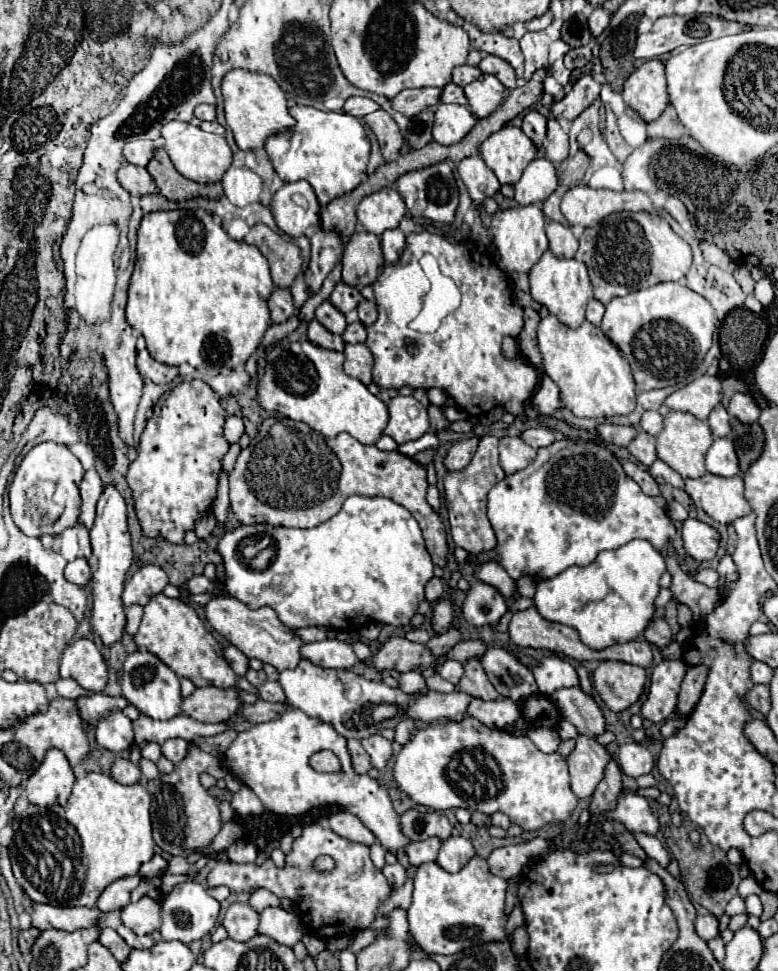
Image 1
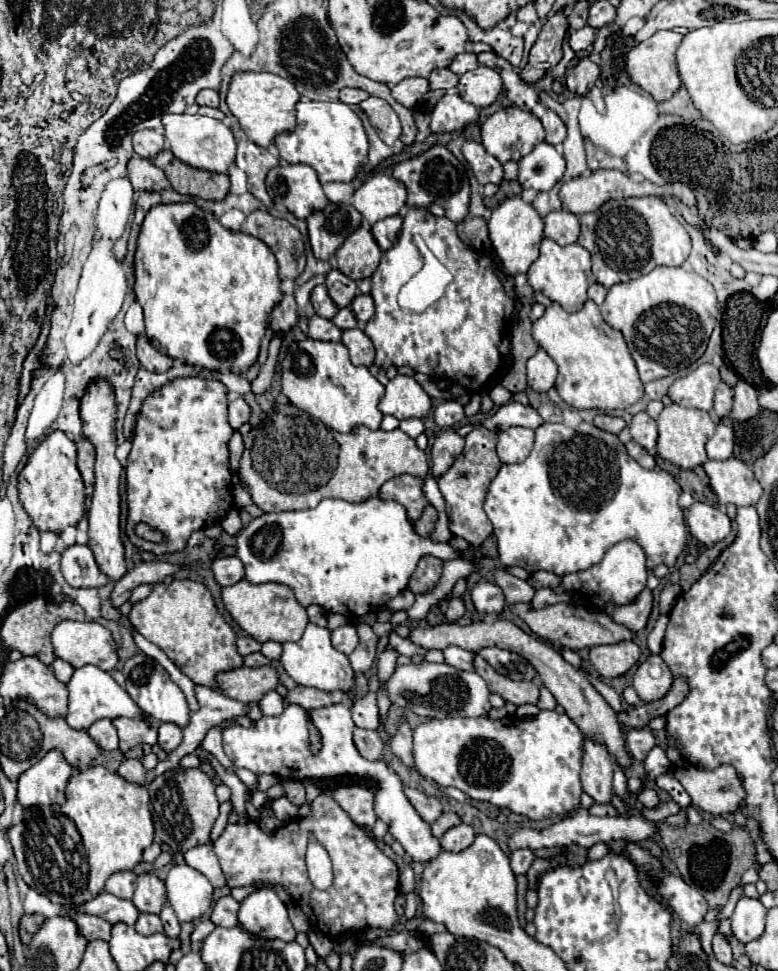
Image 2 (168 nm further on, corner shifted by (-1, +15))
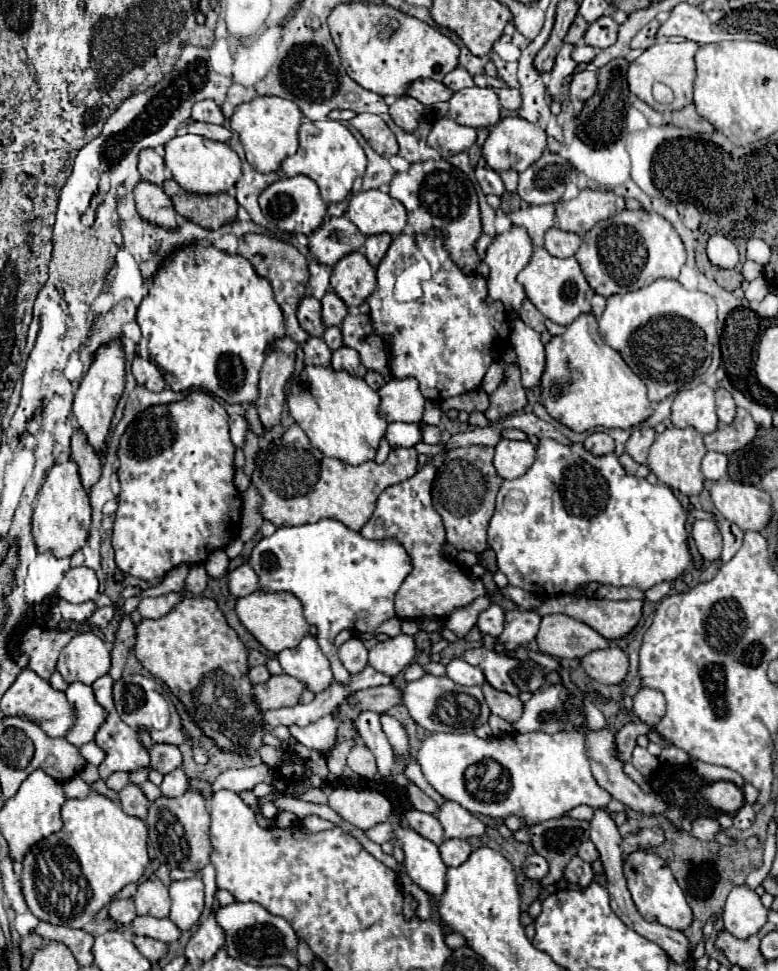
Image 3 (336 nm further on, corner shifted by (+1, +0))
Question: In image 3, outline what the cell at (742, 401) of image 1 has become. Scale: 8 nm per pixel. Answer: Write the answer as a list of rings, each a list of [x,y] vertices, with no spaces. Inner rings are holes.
[[[738,407],[734,421],[730,425],[718,425],[714,433],[704,435],[704,443],[708,451],[720,451],[724,455],[730,455],[748,445],[756,437],[756,431],[758,427],[752,415],[746,409]]]

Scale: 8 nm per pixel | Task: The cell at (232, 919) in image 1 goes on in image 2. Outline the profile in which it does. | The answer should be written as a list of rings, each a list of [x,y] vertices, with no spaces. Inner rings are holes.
[[[222,896],[214,908],[212,908],[212,914],[210,914],[210,920],[216,924],[216,926],[224,926],[224,928],[232,928],[232,926],[238,926],[238,908],[240,908],[240,902],[236,902],[232,896]]]

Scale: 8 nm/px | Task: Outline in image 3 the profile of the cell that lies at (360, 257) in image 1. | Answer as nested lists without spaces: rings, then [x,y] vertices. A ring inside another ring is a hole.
[[[354,251],[334,265],[330,285],[348,307],[358,307],[362,301],[368,299],[368,295],[374,293],[376,271],[368,263],[364,253]]]

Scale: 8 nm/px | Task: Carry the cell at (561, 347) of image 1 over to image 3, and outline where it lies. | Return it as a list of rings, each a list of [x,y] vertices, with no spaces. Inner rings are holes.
[[[592,313],[580,315],[574,323],[566,327],[562,335],[556,335],[546,343],[546,371],[542,375],[540,387],[542,387],[542,403],[548,409],[548,413],[556,421],[578,433],[590,429],[614,429],[614,427],[632,429],[642,421],[646,421],[652,413],[644,381],[626,365],[626,361],[620,357],[618,351],[610,349],[602,341],[598,333],[598,321]]]

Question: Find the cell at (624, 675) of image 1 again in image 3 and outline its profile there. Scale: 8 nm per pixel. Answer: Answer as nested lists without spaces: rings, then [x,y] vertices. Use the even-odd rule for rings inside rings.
[[[620,647],[592,651],[582,657],[584,671],[604,685],[620,685],[628,675],[628,655]]]

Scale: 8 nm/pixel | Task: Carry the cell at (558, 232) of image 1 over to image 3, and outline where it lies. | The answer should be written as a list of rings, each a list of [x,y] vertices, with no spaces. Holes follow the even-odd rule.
[[[552,227],[546,231],[546,251],[552,253],[554,257],[572,257],[578,247],[580,247],[580,237],[576,233],[568,233],[568,231],[562,231],[558,227]]]

